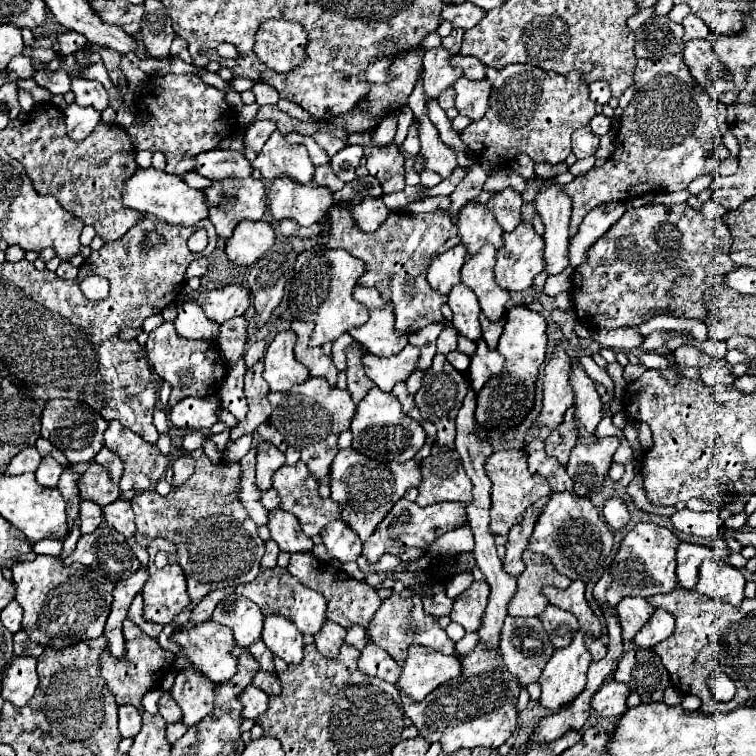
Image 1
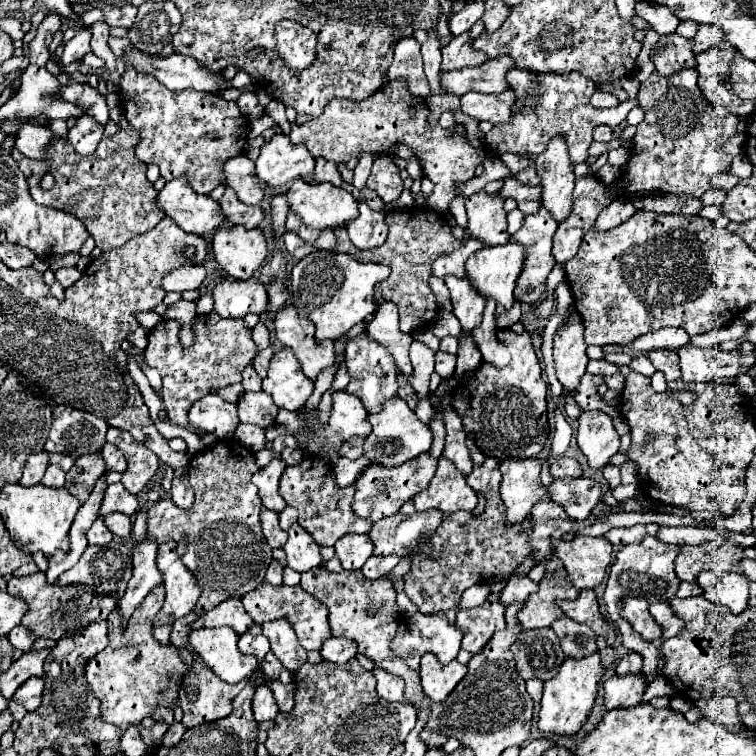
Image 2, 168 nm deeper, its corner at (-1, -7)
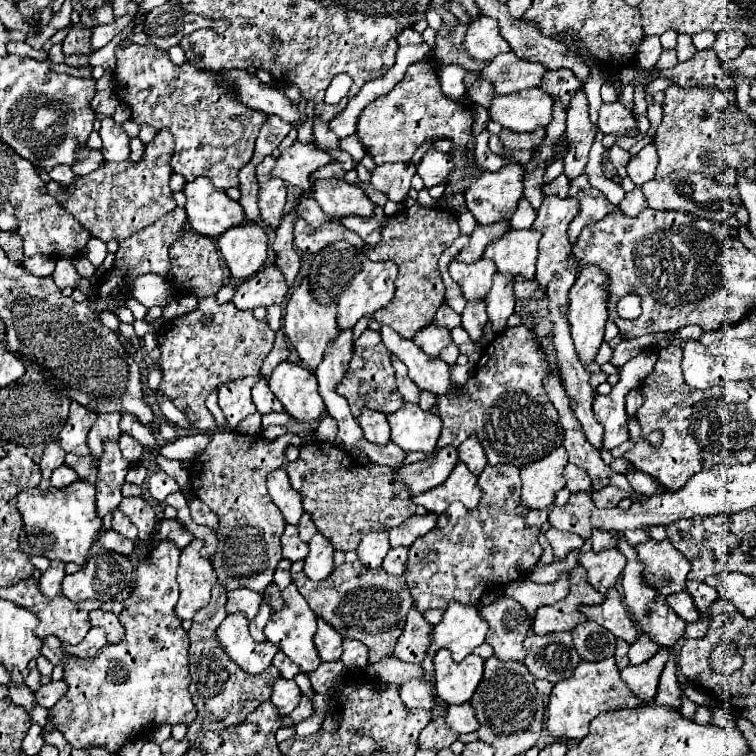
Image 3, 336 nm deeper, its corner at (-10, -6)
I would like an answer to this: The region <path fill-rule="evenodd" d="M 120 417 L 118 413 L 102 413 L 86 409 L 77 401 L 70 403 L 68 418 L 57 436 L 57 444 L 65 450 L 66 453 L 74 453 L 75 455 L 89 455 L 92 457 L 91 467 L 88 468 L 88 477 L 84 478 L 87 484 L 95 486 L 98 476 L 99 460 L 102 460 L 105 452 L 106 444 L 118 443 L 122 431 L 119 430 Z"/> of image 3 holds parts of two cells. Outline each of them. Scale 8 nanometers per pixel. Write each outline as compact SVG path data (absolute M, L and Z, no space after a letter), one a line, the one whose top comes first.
M77 401L70 403L68 418L57 436L57 444L66 453L75 455L89 455L88 434L95 422L98 421L99 414L96 411L86 409Z
M118 413L99 414L98 421L88 434L88 449L92 457L91 467L88 468L88 477L84 478L87 484L95 486L98 476L99 460L102 460L106 444L118 443L122 431L119 430L120 417Z

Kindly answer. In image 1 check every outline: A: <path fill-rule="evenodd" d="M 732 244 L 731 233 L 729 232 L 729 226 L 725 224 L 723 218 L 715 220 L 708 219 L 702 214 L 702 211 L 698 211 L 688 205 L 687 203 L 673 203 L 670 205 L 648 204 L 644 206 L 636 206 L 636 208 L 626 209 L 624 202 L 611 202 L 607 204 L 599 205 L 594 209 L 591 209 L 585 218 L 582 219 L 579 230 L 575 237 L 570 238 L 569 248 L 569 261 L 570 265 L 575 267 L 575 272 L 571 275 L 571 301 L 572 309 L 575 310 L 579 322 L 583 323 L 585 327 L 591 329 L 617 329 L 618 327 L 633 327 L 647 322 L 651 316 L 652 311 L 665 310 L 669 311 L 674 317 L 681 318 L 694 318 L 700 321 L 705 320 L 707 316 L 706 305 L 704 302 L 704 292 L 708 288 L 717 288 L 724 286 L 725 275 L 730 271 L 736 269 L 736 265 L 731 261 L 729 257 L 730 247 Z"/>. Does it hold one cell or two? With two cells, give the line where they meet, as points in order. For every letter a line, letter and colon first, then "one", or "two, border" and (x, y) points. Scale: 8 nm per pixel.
A: two, border (626, 209), (588, 249), (584, 261), (575, 267)

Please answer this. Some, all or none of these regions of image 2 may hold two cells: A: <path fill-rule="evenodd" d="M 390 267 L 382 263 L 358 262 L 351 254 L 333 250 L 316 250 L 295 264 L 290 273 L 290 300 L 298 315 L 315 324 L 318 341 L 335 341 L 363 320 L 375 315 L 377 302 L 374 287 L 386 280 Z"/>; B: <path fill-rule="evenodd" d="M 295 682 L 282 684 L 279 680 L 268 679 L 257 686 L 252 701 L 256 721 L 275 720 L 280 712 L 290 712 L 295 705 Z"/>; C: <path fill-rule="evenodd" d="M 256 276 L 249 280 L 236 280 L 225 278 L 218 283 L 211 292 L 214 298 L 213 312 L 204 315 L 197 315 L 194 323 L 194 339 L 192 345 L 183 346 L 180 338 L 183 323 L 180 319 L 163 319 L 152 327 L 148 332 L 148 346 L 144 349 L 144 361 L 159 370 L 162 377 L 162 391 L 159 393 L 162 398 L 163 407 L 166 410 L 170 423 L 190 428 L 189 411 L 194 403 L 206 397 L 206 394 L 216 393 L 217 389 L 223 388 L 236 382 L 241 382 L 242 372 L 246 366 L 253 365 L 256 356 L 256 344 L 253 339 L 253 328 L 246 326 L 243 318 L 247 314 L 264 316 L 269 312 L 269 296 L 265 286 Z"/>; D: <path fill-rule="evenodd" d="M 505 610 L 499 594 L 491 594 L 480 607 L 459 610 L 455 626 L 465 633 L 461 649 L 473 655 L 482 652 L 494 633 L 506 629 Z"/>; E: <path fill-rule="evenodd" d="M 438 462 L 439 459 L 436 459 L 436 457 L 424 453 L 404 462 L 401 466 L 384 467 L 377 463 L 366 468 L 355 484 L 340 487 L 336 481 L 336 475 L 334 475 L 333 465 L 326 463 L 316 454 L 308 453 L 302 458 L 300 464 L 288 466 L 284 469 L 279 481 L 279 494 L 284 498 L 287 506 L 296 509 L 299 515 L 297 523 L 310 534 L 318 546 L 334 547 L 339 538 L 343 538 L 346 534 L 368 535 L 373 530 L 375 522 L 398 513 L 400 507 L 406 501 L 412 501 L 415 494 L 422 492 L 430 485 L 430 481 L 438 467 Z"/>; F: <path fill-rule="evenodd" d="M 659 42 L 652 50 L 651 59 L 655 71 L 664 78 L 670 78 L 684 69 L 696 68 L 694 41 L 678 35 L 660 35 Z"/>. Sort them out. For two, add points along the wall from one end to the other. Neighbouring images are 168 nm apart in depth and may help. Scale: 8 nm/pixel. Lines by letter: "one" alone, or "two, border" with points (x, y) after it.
A: one
B: two, border (264, 684), (273, 693), (273, 698), (280, 711)
C: two, border (213, 311), (222, 317), (239, 317), (242, 319)
D: one
E: two, border (355, 484), (351, 507), (359, 516), (367, 517), (374, 522)
F: one

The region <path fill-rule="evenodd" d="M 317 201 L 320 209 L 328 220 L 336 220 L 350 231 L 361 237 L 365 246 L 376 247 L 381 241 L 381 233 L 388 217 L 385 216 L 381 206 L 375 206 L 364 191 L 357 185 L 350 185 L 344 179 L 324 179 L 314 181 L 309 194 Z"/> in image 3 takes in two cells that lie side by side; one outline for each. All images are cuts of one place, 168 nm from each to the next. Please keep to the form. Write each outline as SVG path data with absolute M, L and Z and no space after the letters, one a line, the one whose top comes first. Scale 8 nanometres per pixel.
M332 178L314 181L309 195L317 201L328 220L336 220L337 222L349 216L371 217L376 207L360 187L350 185L344 179Z
M376 206L371 217L349 216L338 222L357 233L365 246L376 247L381 241L381 233L386 220L388 217L385 216L384 210L381 206Z

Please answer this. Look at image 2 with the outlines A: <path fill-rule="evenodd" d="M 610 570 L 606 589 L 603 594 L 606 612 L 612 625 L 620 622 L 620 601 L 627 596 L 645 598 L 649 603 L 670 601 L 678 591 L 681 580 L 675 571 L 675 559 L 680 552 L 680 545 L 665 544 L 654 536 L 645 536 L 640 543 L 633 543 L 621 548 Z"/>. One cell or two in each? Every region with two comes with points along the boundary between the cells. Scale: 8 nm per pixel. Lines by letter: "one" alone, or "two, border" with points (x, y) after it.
A: one

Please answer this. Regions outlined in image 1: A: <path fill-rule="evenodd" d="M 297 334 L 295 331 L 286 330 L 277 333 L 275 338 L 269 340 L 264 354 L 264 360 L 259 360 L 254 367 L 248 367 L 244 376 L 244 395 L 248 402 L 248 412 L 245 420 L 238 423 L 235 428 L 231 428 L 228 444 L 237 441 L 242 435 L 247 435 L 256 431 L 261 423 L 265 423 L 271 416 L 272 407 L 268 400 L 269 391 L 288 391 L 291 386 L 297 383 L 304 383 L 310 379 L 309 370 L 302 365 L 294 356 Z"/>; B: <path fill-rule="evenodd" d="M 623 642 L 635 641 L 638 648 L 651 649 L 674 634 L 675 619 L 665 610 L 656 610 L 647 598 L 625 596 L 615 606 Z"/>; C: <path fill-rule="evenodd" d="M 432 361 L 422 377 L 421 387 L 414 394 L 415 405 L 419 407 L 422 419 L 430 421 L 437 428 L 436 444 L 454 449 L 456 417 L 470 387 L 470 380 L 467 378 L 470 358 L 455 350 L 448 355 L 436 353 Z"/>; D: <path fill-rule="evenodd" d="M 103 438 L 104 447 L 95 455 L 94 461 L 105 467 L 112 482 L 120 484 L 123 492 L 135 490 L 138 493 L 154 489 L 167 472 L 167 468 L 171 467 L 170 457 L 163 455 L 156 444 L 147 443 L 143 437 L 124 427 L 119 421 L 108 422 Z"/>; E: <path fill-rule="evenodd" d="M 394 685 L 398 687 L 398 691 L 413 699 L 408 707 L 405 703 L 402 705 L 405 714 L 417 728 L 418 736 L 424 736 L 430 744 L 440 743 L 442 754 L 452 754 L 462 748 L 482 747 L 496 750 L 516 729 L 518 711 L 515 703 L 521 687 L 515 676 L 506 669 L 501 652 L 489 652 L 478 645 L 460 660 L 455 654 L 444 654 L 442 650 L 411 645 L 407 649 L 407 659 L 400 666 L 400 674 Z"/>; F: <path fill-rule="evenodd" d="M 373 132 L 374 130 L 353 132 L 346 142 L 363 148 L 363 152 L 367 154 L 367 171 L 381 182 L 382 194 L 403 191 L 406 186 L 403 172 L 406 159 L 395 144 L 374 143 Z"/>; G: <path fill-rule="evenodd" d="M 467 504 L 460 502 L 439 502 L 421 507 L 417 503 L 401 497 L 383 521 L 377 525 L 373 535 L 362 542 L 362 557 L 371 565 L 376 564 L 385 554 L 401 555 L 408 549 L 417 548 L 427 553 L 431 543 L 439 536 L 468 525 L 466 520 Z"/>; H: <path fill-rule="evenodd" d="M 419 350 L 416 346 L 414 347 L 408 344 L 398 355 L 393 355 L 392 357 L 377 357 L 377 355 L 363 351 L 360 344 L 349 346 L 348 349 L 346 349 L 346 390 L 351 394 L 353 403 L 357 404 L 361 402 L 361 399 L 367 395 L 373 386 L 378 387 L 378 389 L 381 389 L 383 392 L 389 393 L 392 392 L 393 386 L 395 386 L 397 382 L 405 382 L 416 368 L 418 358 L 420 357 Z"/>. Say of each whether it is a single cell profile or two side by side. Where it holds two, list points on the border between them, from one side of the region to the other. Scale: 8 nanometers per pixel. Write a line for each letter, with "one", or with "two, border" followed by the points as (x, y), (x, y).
A: two, border (264, 360), (261, 374), (270, 389)
B: two, border (656, 610), (634, 635), (633, 639)
C: two, border (446, 355), (446, 360), (456, 370), (466, 373)
D: two, border (104, 447), (113, 451), (121, 462), (122, 473), (119, 480), (120, 483)
E: two, border (460, 660), (459, 676), (443, 681), (421, 700), (413, 701)
F: one
G: one
H: two, border (364, 351), (360, 356), (360, 363), (364, 374), (375, 385)

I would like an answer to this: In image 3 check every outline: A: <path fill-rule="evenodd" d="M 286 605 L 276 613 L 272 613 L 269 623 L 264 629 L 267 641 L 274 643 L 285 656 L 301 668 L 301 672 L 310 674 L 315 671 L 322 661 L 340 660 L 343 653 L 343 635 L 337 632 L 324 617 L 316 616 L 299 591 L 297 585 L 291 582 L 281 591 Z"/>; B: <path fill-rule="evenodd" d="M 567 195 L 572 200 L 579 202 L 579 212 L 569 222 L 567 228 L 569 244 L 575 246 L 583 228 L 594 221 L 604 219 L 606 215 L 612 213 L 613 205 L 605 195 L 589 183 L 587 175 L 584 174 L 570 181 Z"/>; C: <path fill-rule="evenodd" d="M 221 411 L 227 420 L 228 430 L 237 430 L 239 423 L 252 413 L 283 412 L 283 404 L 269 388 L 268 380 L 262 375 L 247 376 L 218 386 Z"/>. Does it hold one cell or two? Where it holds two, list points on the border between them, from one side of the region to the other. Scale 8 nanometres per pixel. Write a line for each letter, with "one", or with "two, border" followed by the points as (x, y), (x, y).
A: two, border (316, 616), (316, 629), (313, 633), (312, 641), (321, 662)
B: one
C: two, border (261, 378), (251, 388), (252, 403), (257, 411)

